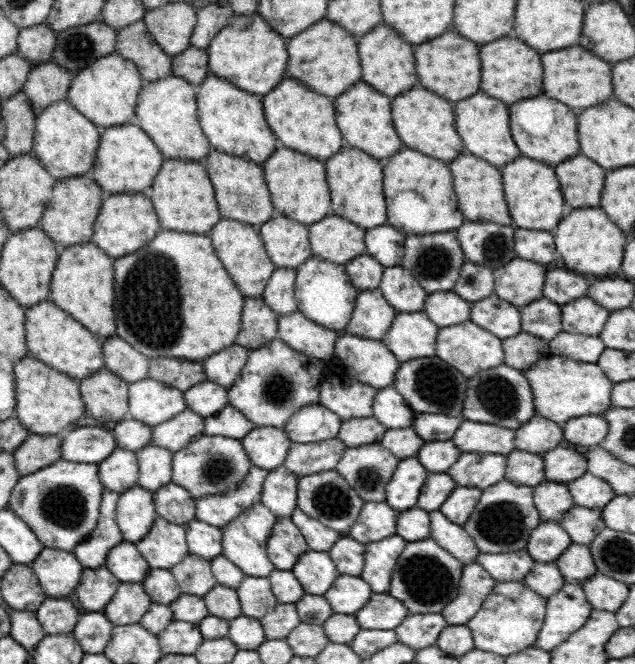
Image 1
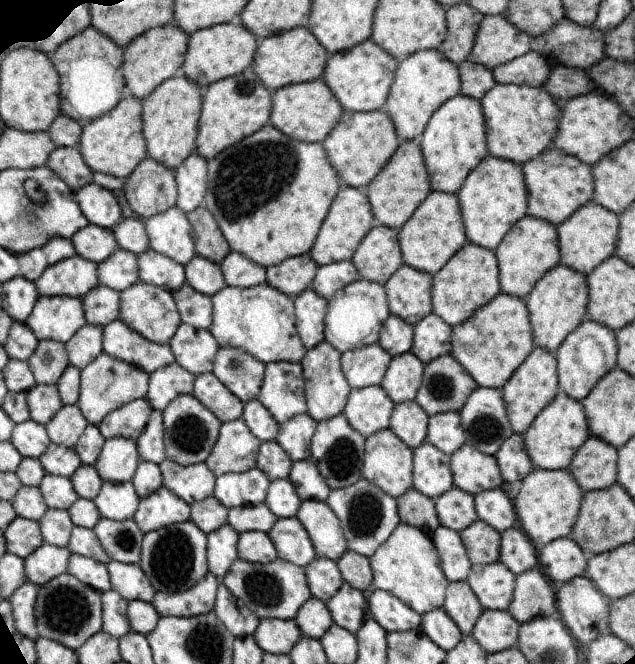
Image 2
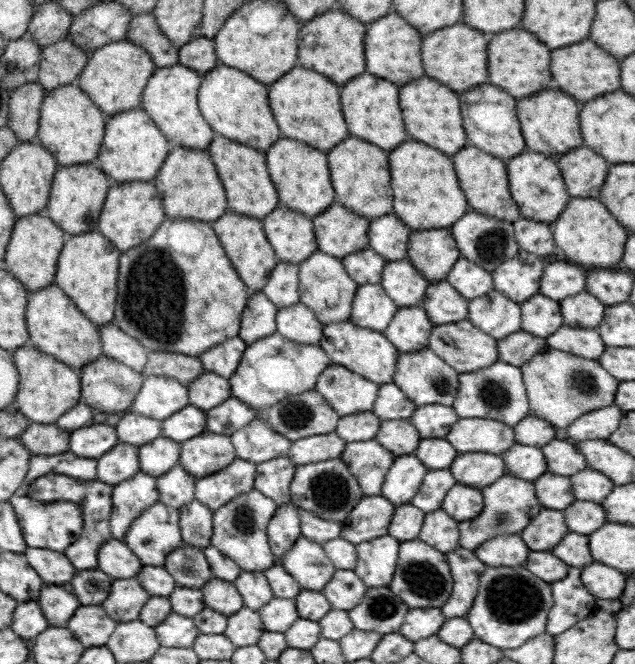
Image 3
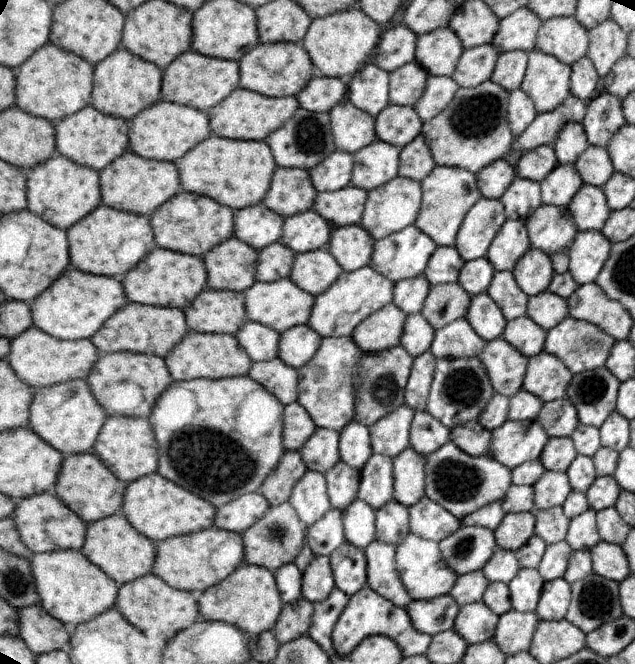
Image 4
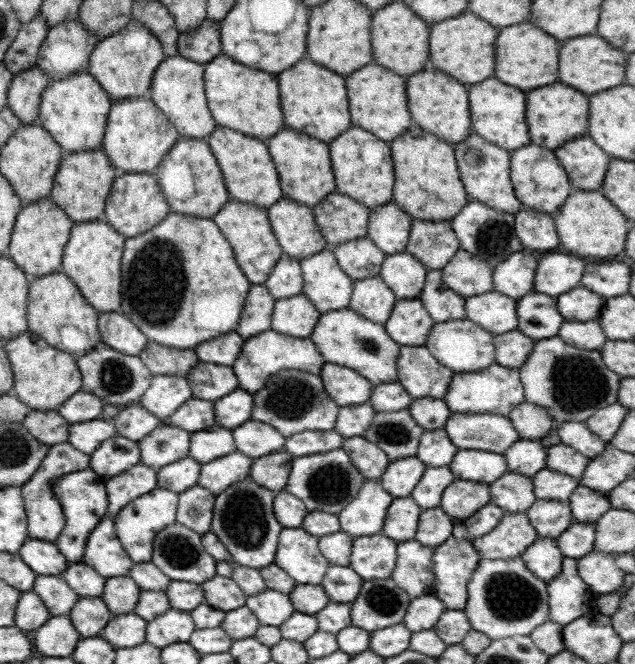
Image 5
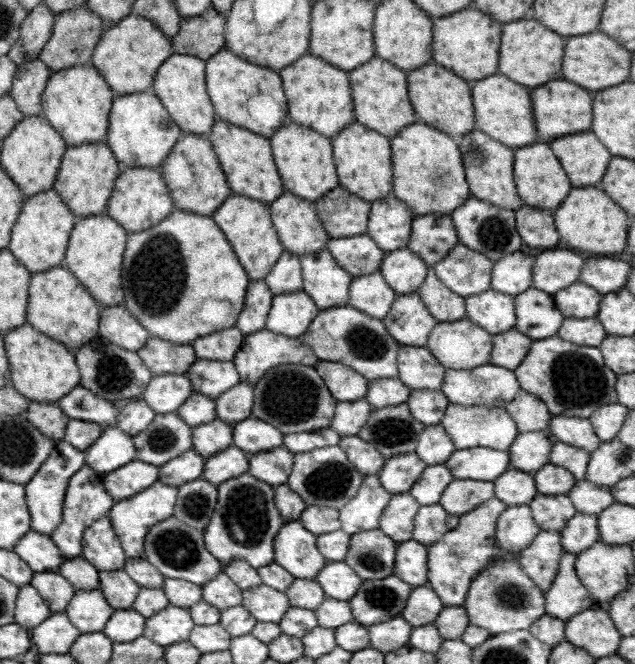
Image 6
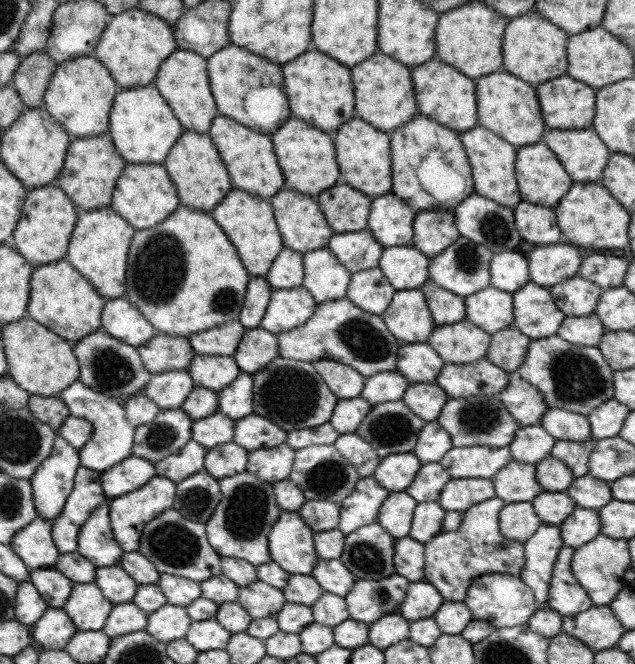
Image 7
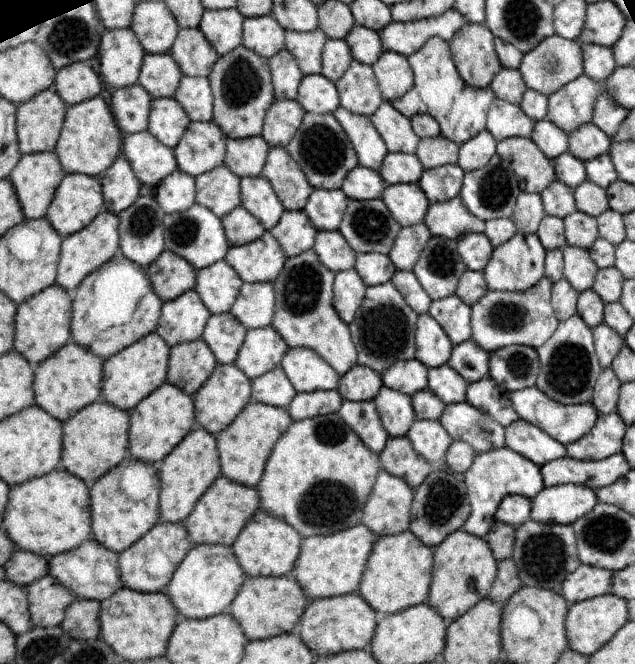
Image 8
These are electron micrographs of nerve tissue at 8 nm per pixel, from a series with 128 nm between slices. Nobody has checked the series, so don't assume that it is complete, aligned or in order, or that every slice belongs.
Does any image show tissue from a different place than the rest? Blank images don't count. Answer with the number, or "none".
none

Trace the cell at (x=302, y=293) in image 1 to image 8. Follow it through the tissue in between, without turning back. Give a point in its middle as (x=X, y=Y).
(x=261, y=352)

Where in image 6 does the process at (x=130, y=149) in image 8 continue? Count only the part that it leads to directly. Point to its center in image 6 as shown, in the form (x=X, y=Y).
(x=553, y=271)

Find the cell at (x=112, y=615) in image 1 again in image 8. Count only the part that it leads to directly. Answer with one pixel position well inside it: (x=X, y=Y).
(x=633, y=398)

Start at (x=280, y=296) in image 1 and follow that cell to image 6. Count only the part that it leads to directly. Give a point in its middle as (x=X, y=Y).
(x=285, y=278)

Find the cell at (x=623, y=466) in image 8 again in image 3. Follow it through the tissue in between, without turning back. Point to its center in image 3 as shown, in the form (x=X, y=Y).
(x=94, y=498)

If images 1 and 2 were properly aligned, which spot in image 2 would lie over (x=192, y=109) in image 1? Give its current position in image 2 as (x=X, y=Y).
(x=433, y=103)

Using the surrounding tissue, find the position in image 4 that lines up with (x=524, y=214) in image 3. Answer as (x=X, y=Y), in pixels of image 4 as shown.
(x=299, y=95)

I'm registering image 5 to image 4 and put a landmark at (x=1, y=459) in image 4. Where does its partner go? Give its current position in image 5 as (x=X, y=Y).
(x=68, y=100)

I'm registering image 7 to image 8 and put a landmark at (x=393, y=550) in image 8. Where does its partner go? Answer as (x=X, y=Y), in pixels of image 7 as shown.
(x=89, y=302)

